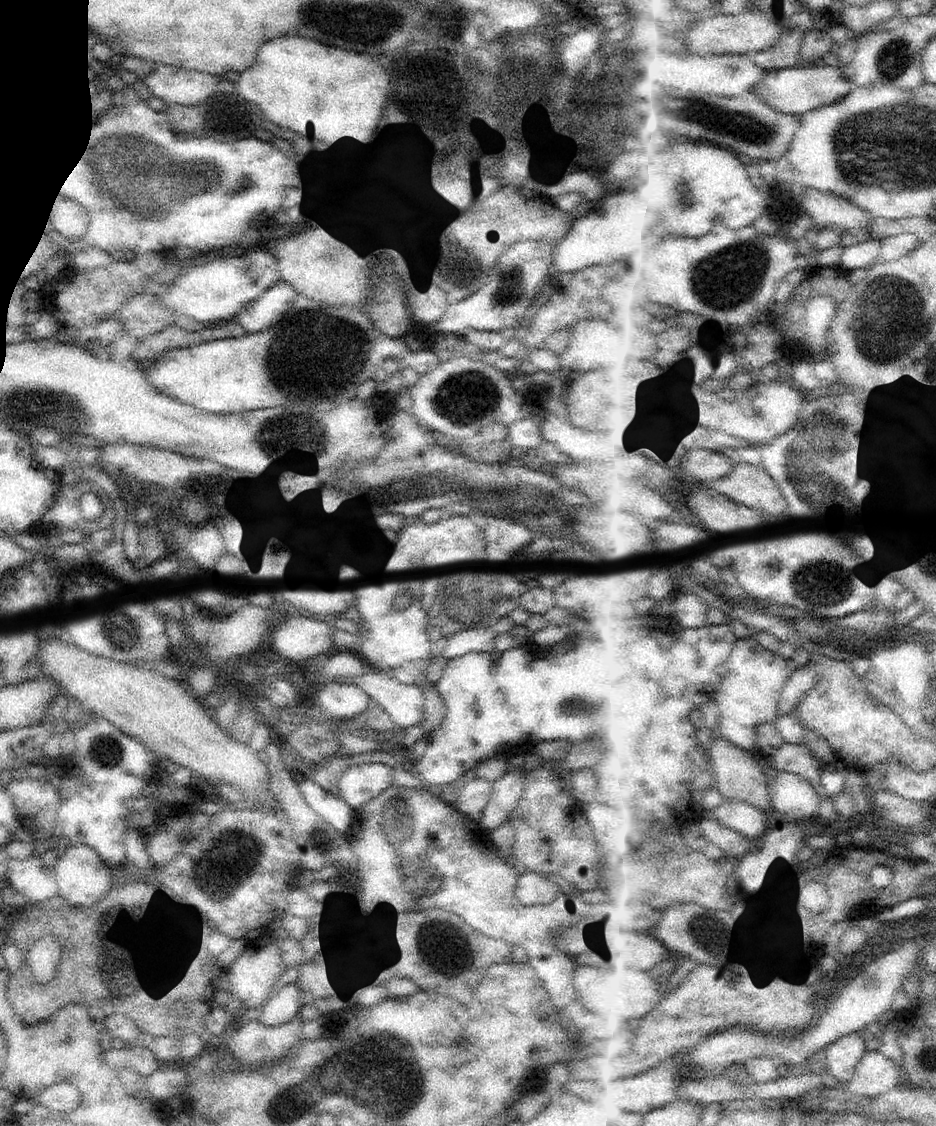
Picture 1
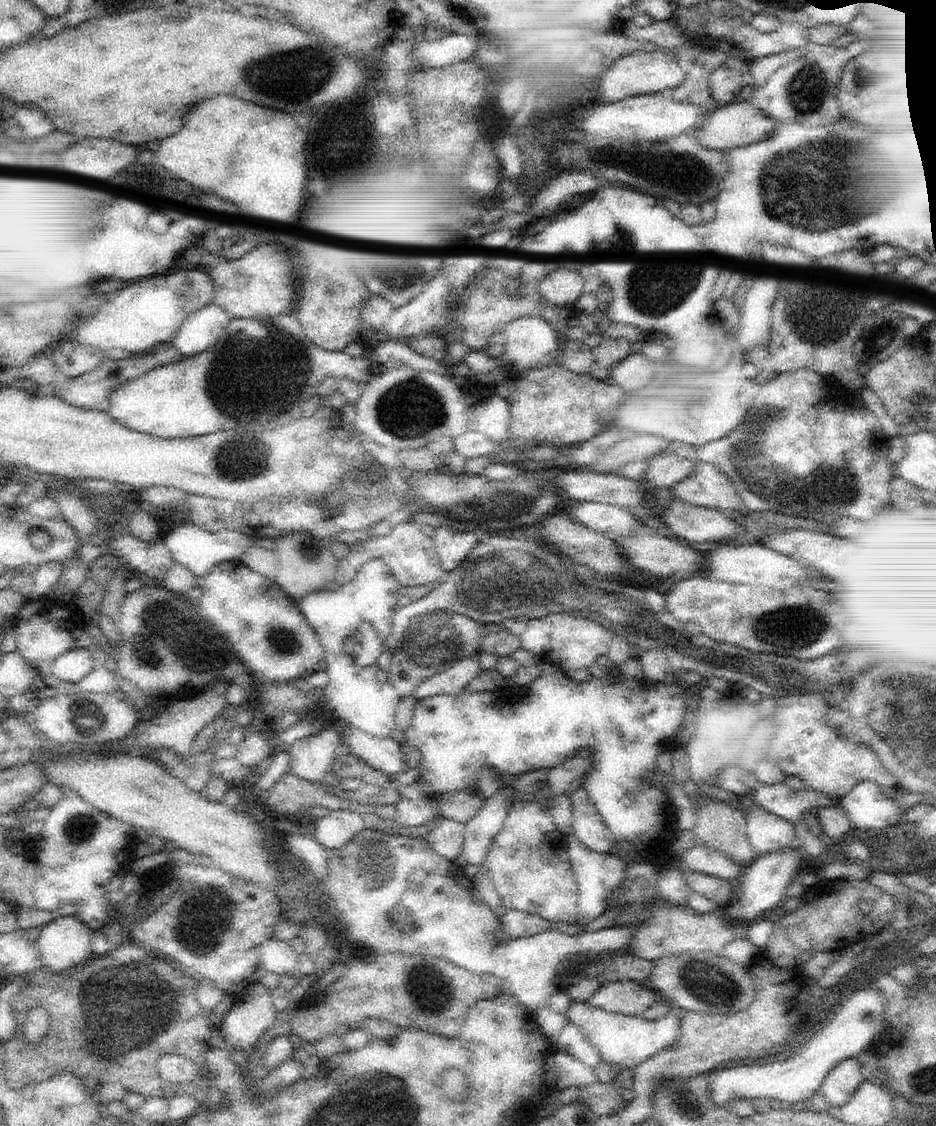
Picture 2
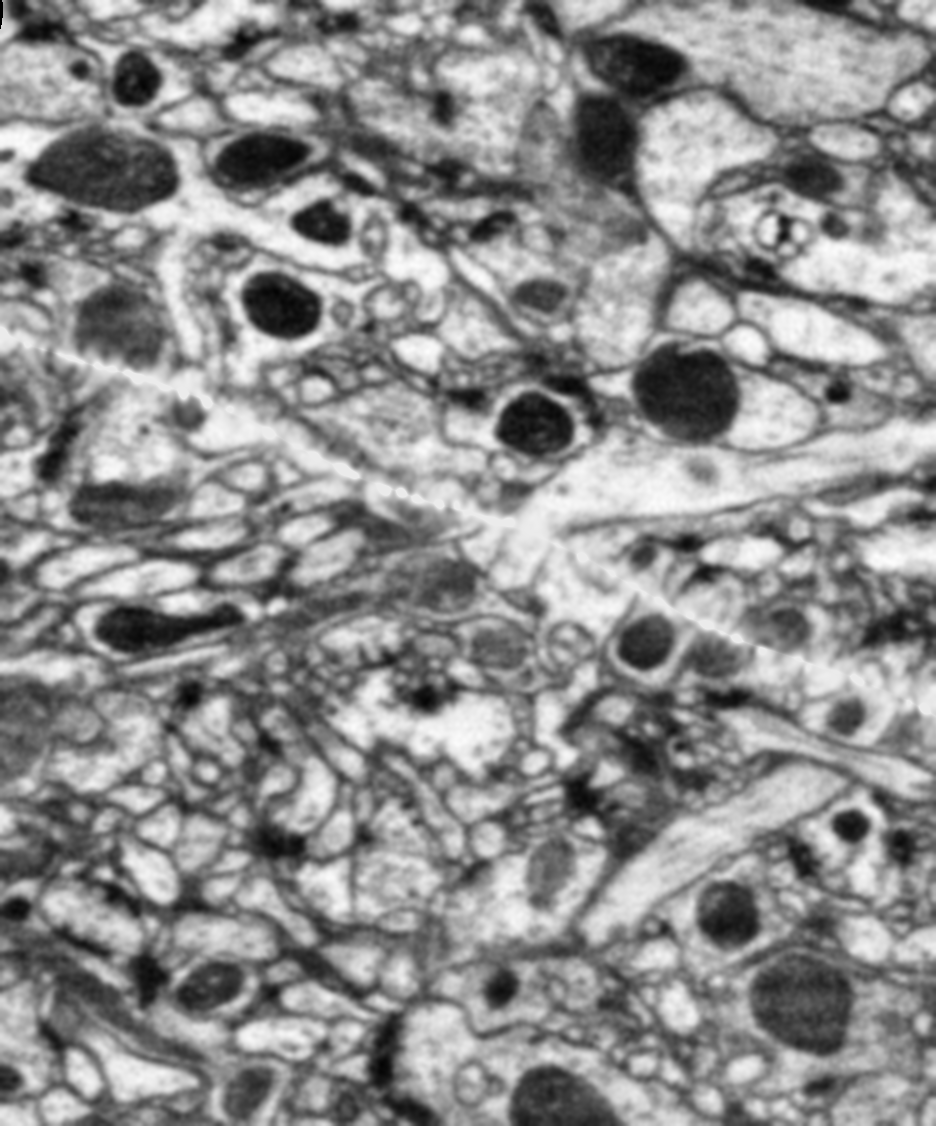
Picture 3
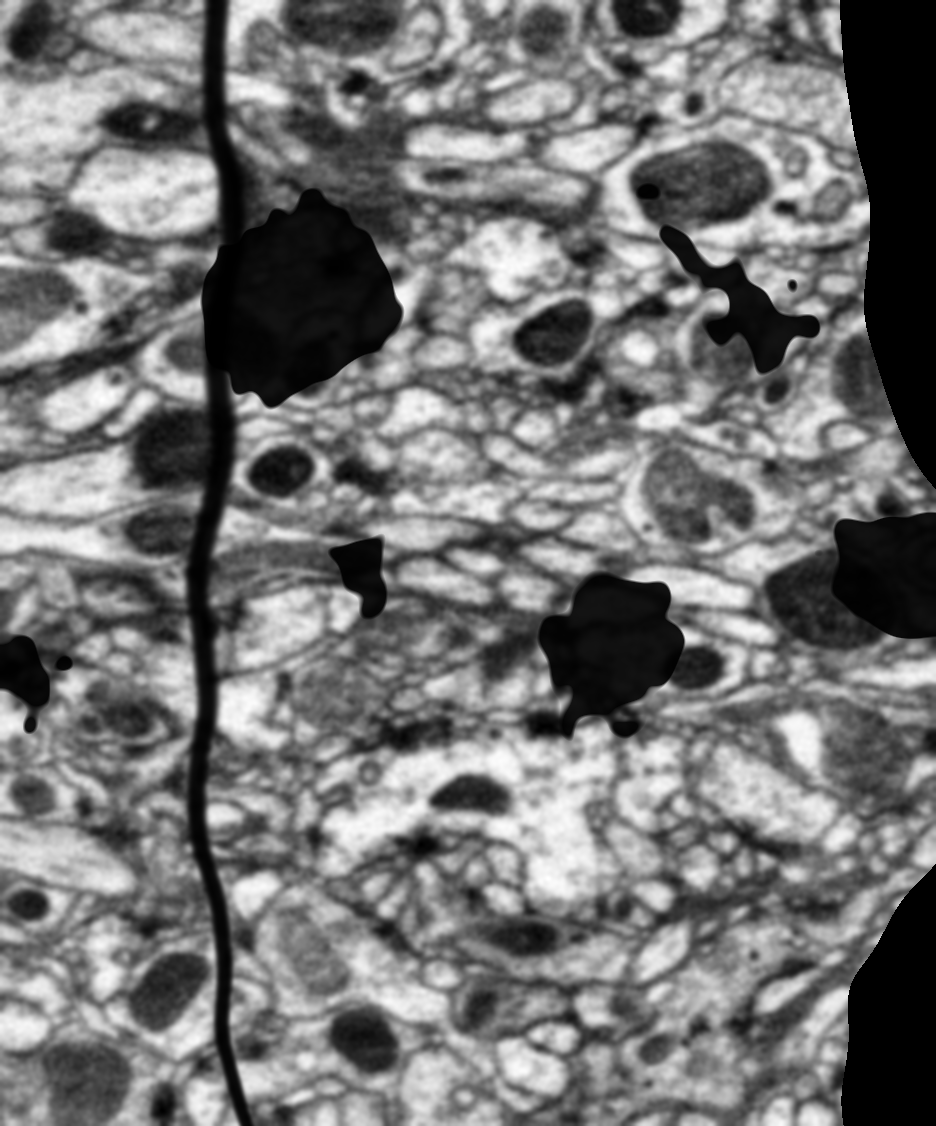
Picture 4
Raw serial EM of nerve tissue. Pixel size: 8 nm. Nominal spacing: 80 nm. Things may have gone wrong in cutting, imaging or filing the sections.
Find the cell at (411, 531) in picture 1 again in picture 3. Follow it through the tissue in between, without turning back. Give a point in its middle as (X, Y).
(514, 569)

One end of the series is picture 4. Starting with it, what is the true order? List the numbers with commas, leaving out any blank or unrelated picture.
4, 1, 2, 3

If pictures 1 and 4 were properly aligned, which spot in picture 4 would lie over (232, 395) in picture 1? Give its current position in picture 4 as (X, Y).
(98, 499)

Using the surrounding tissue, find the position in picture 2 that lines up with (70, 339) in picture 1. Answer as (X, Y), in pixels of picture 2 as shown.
(11, 383)

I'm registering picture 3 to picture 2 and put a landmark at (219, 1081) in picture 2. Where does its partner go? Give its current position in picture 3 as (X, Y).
(708, 1080)

